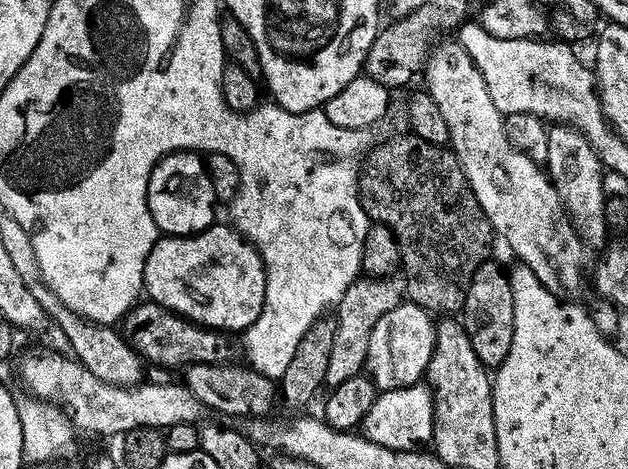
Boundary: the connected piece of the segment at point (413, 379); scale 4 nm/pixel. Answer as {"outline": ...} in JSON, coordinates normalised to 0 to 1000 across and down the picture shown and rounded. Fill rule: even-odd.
{"outline":[[[640,644],[629,663],[604,678],[604,695],[597,695],[591,712],[581,772],[586,808],[607,840],[666,825],[678,808],[694,736],[696,704],[685,667],[659,648]]]}

